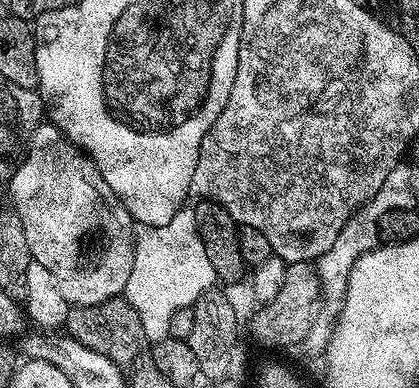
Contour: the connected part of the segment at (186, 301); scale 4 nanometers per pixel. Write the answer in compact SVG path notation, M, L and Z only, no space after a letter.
M182 209L172 224L162 226L146 226L136 235L133 243L133 267L131 276L125 285L124 297L139 312L139 324L143 324L143 332L150 344L162 342L169 337L171 316L184 306L192 306L199 296L214 289L217 277L215 268L211 268L211 260L207 260L207 252L203 252L203 244L199 240L197 223L193 221L193 210Z

